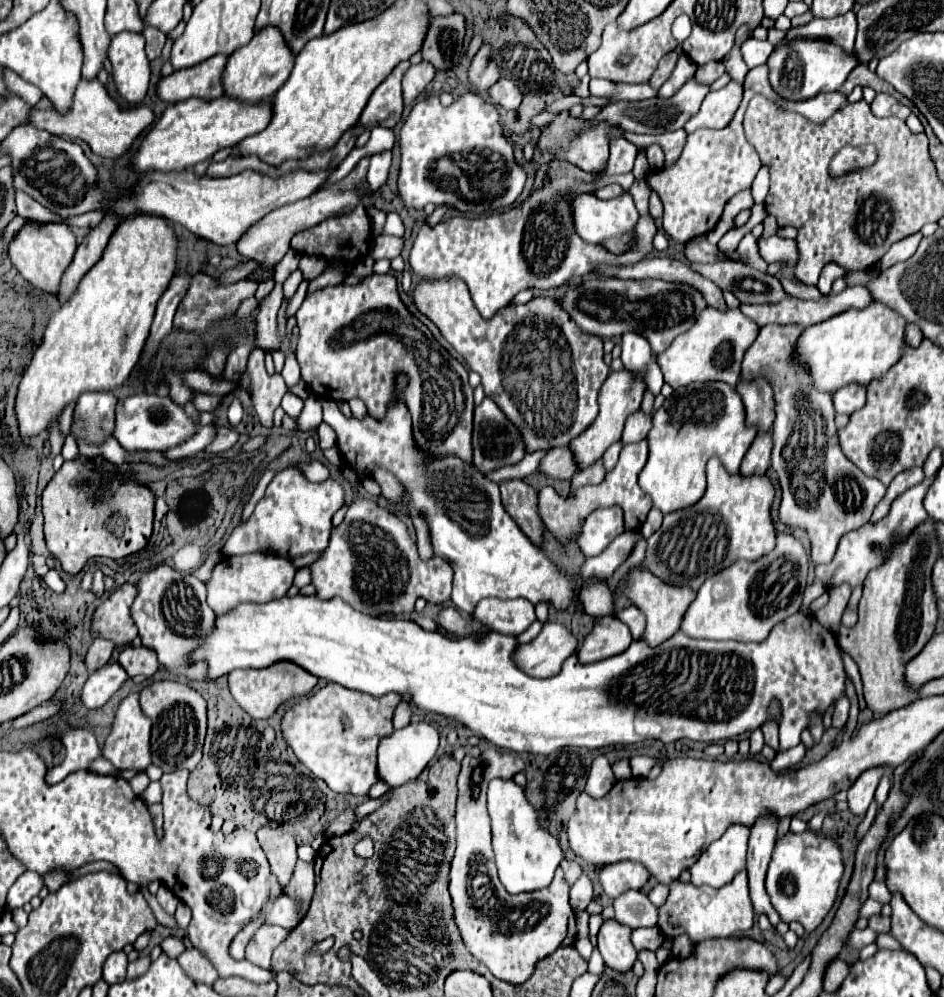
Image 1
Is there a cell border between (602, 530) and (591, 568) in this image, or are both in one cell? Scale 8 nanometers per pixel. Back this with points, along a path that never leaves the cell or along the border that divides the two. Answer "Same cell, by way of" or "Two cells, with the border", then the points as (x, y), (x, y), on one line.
Two cells, with the border (586, 558), (602, 553), (614, 538), (617, 538), (625, 531)

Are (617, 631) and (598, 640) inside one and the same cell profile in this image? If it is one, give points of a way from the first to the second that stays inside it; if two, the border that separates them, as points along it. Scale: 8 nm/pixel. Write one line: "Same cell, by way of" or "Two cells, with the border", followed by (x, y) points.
Same cell, by way of (606, 633)

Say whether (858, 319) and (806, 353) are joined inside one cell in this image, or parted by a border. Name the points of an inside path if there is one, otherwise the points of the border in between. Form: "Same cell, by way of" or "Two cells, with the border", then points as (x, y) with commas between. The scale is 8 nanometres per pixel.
Same cell, by way of (831, 337)

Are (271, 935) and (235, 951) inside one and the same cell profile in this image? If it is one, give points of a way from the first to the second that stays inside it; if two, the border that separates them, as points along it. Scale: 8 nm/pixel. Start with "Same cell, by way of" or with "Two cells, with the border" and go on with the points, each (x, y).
Two cells, with the border (245, 959), (246, 946), (248, 946), (250, 938), (254, 936), (254, 932), (264, 923)

